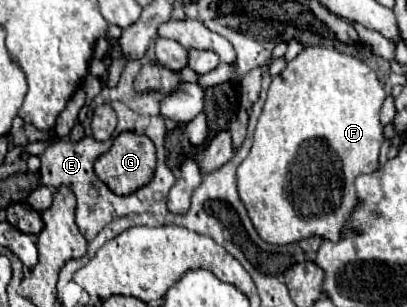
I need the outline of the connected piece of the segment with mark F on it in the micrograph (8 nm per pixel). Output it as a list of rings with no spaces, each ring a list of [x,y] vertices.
[[[323,46],[305,48],[303,52],[297,54],[297,58],[293,58],[287,64],[287,68],[279,76],[273,78],[273,82],[269,86],[269,92],[267,92],[265,106],[263,106],[263,114],[257,122],[253,148],[251,148],[249,156],[237,168],[239,198],[245,204],[245,208],[249,212],[249,218],[251,218],[257,234],[261,236],[261,240],[265,240],[269,244],[293,244],[293,242],[301,242],[301,240],[311,238],[311,236],[321,236],[325,240],[339,242],[341,238],[345,238],[345,234],[343,234],[345,230],[353,230],[351,216],[353,216],[353,212],[359,204],[359,196],[357,196],[357,190],[355,190],[355,178],[361,176],[361,174],[373,174],[379,168],[379,150],[385,142],[385,126],[379,122],[379,110],[381,110],[381,104],[383,104],[385,96],[387,94],[385,94],[383,86],[379,84],[375,72],[365,62],[361,62],[355,56],[347,56],[347,54],[341,54],[333,48],[323,48]]]

